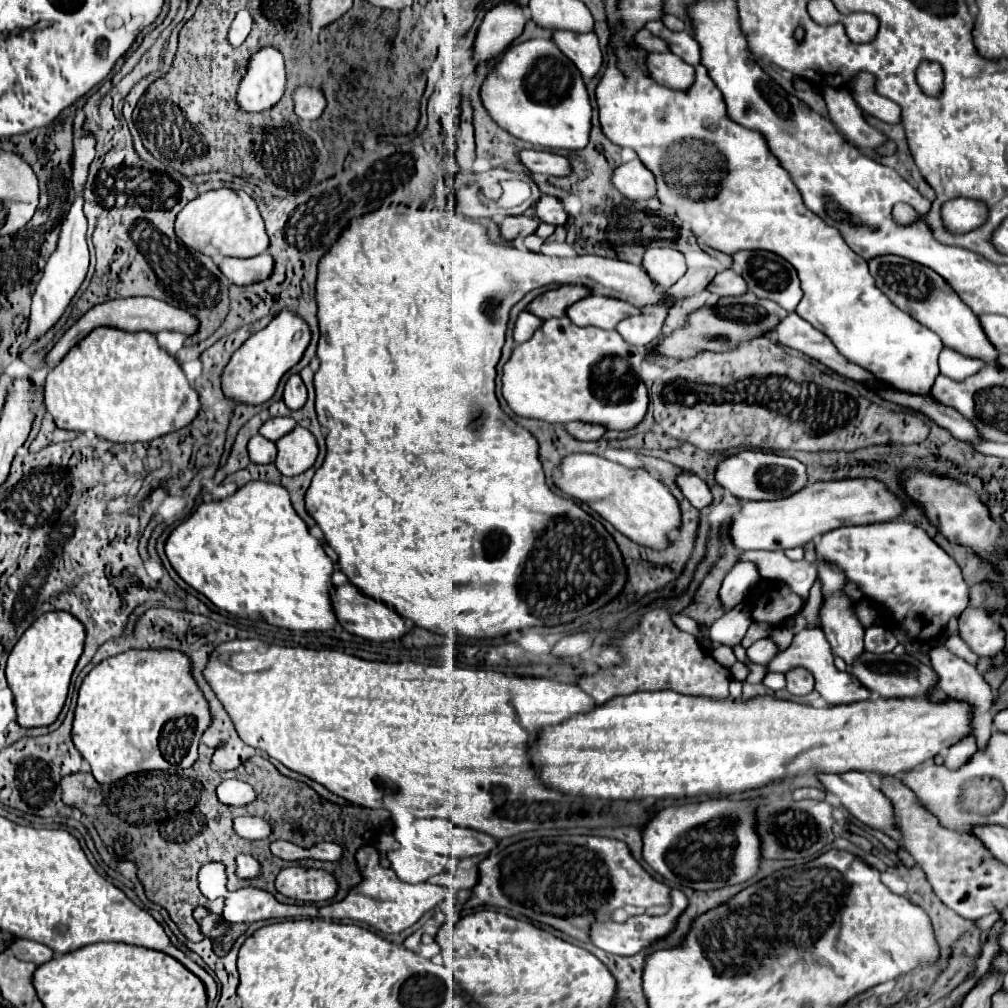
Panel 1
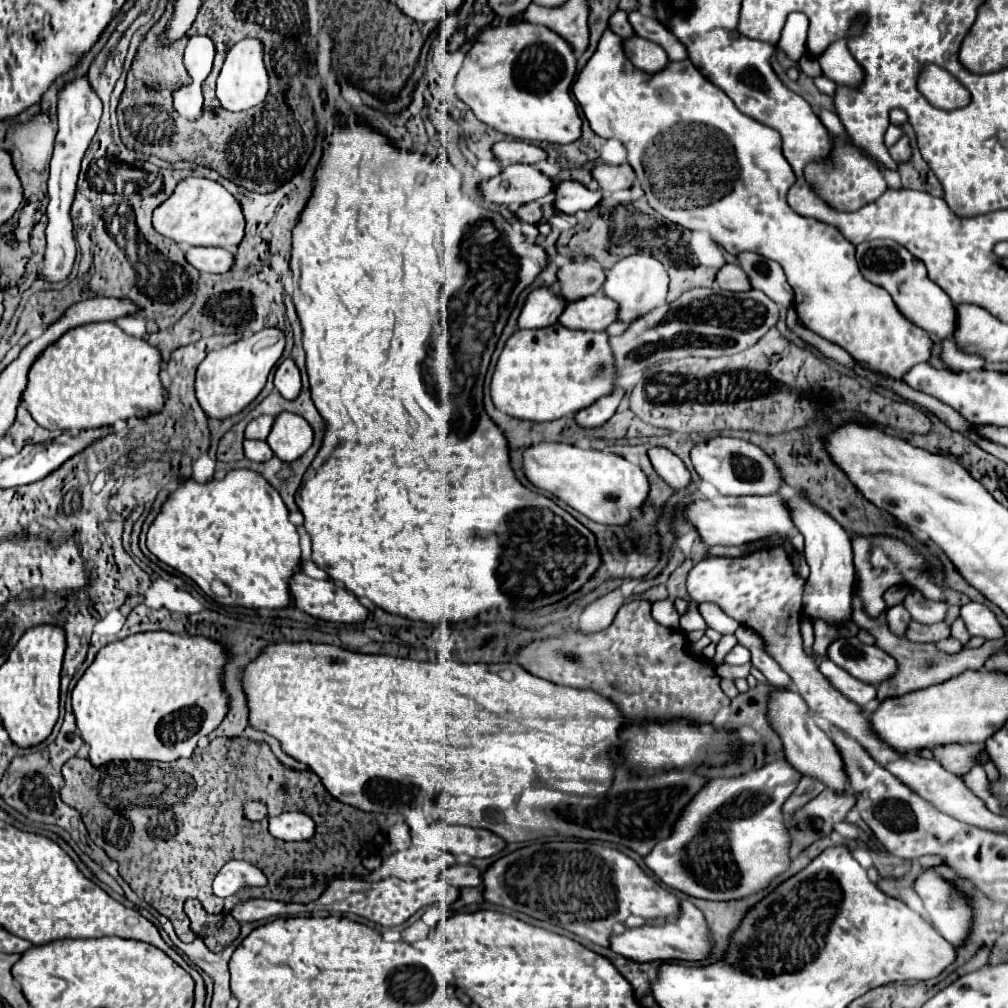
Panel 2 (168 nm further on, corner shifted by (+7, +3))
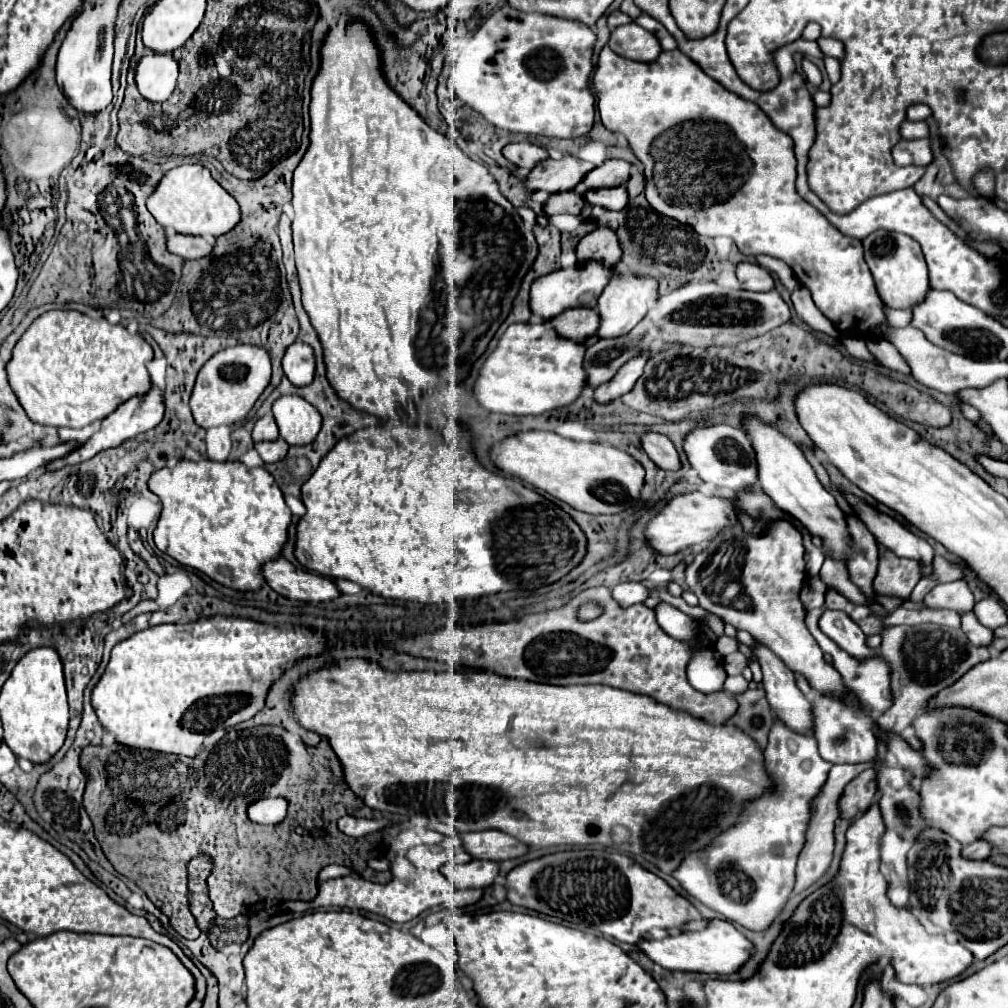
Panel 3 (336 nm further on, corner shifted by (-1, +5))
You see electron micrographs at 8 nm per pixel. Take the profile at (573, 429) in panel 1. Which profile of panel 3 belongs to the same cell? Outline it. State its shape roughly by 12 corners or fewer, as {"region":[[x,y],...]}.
{"region":[[649,352],[635,354],[613,380],[595,390],[595,400],[607,404],[633,390],[643,374]]}

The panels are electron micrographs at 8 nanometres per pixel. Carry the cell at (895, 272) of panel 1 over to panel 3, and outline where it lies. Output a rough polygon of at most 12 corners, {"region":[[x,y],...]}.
{"region":[[899,232],[863,240],[885,306],[907,310],[929,290],[921,246]]}

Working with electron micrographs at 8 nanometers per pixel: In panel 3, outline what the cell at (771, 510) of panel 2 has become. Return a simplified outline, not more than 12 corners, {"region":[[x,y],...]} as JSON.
{"region":[[673,496],[645,542],[677,554],[735,524],[733,498]]}

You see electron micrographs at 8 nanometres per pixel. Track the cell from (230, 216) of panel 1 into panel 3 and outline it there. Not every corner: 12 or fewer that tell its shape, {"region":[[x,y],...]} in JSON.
{"region":[[201,164],[165,172],[147,198],[163,228],[217,238],[239,204]]}

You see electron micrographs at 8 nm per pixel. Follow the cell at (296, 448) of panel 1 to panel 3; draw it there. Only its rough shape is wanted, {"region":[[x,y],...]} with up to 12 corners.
{"region":[[305,398],[273,402],[281,438],[289,446],[313,442],[321,414]]}

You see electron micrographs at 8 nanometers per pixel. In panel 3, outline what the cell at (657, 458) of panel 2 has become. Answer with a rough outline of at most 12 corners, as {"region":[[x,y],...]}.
{"region":[[643,432],[641,448],[659,468],[681,468],[679,454],[667,436]]}

